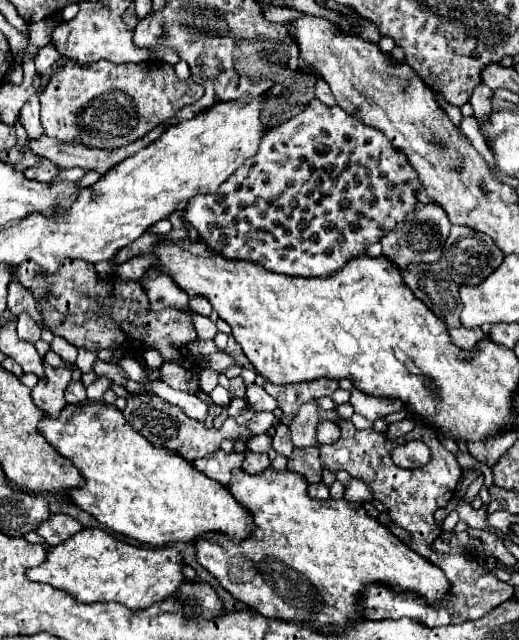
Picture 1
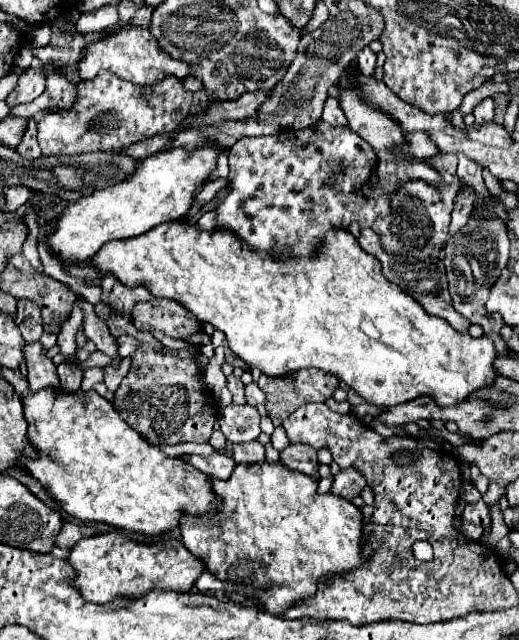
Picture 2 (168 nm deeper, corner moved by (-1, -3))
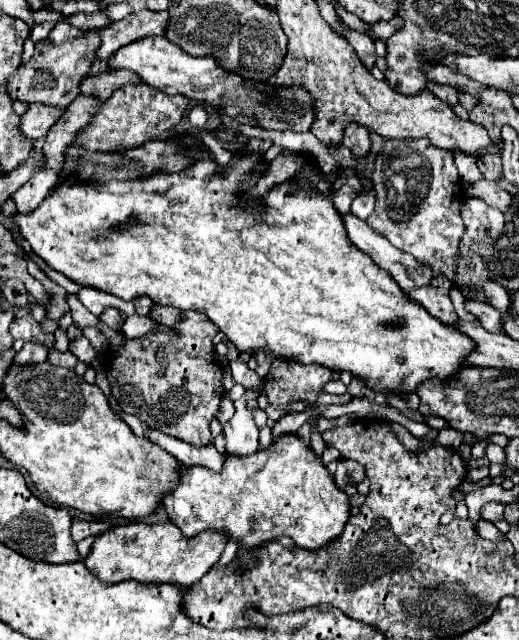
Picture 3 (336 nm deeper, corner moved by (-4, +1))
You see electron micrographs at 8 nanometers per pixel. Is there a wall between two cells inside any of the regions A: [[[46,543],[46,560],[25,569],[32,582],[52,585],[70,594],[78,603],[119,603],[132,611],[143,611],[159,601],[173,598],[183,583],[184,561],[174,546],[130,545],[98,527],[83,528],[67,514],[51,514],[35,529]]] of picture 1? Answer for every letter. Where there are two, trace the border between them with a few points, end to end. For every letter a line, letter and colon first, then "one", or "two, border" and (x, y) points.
A: two, border (83, 529), (78, 530), (61, 542), (47, 547)

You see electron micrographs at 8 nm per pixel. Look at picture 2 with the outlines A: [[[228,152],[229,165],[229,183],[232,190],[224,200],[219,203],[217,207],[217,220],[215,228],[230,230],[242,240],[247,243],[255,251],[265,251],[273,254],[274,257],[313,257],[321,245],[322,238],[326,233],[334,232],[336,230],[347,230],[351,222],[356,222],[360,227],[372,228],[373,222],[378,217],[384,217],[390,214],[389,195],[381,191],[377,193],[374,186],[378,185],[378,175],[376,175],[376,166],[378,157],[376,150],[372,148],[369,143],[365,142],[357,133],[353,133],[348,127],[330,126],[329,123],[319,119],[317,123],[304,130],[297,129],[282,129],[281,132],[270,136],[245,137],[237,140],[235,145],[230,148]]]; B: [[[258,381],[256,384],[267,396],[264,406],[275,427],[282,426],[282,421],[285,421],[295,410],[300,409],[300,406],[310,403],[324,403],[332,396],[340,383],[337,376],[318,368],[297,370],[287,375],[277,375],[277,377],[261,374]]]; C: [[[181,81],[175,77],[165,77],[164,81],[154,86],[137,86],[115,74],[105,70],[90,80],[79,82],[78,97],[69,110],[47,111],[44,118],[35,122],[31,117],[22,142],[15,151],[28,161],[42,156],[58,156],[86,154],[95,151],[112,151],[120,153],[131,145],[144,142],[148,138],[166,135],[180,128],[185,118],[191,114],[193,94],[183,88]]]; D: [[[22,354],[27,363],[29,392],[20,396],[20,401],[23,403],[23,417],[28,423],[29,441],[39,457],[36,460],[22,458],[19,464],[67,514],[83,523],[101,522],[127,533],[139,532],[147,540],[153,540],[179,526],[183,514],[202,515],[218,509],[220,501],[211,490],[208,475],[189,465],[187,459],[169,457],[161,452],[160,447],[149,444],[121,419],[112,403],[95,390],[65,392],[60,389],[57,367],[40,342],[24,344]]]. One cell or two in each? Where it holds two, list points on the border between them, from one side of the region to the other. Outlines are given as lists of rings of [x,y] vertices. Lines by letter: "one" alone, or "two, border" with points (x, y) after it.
A: one
B: one
C: two, border (38, 124), (36, 126), (36, 140), (42, 155)
D: two, border (58, 388), (49, 385), (36, 392), (29, 392)

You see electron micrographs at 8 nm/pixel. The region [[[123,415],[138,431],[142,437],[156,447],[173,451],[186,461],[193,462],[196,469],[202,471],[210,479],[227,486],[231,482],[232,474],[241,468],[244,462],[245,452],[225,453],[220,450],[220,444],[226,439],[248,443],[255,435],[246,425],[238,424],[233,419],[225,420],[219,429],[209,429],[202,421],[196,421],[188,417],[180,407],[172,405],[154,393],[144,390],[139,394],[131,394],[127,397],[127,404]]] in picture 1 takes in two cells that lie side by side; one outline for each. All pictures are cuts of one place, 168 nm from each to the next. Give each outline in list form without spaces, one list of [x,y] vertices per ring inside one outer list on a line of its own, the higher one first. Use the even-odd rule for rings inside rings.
[[[148,390],[127,397],[123,415],[134,427],[134,430],[138,431],[152,445],[173,451],[173,453],[181,455],[181,458],[189,462],[216,453],[220,450],[222,441],[226,439],[233,442],[242,440],[242,442],[248,443],[250,439],[255,437],[246,425],[238,424],[233,419],[225,420],[219,429],[209,429],[205,427],[202,421],[196,421],[196,419],[188,417],[180,407],[164,401],[164,399],[157,397]]]
[[[218,450],[212,455],[196,459],[193,461],[193,465],[210,479],[227,486],[231,482],[235,470],[241,468],[244,458],[245,452],[225,453]]]

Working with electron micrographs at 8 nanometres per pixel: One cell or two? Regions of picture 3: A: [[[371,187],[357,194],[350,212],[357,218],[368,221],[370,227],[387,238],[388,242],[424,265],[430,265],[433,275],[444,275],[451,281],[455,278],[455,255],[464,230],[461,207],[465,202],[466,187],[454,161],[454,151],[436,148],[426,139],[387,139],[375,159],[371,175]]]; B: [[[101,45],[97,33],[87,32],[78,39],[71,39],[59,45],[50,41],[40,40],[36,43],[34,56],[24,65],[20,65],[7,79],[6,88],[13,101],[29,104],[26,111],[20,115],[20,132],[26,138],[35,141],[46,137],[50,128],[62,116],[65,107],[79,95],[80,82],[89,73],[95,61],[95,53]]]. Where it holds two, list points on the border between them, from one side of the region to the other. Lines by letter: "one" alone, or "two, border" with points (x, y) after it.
A: two, border (372, 185), (376, 194), (375, 208), (367, 220)
B: two, border (29, 104), (38, 102), (55, 105), (63, 109)

